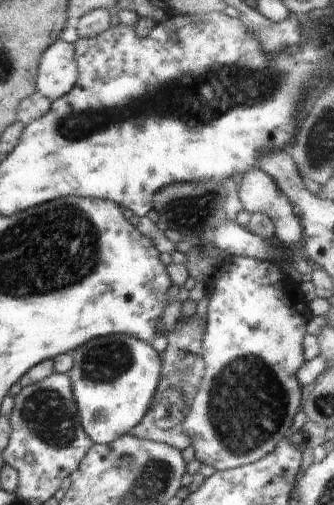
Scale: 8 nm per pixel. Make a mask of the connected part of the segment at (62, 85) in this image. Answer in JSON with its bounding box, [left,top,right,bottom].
[35,39,78,102]

